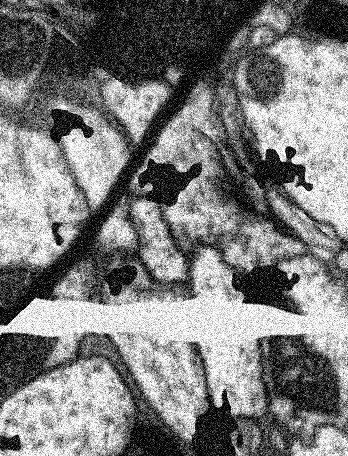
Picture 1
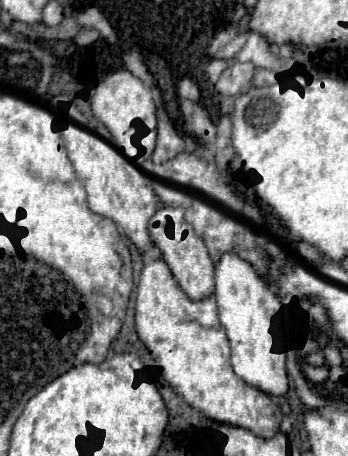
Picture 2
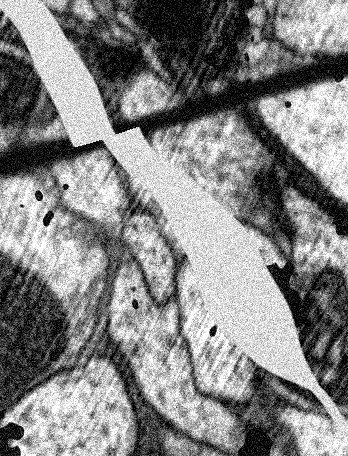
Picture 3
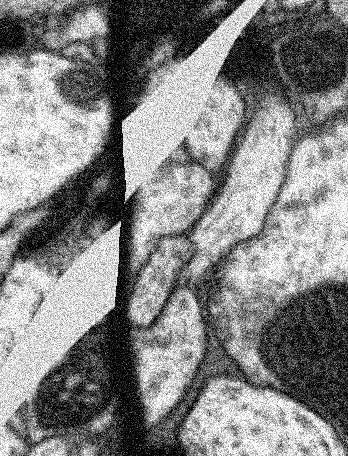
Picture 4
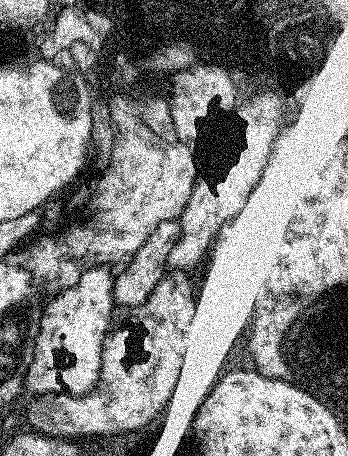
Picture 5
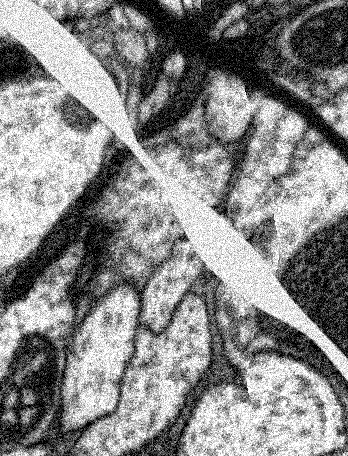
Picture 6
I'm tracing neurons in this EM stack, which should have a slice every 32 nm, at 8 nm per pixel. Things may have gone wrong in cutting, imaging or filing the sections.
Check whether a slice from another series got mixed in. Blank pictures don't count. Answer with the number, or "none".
none

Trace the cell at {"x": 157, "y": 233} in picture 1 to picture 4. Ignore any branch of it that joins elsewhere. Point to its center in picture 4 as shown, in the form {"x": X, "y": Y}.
{"x": 155, "y": 284}

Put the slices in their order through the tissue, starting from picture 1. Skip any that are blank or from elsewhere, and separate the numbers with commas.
1, 5, 4, 2, 6, 3

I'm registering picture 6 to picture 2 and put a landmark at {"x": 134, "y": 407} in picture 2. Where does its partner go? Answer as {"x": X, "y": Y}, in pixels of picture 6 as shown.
{"x": 208, "y": 439}

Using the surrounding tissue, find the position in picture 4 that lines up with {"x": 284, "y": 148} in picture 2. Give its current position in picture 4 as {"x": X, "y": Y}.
{"x": 57, "y": 121}

